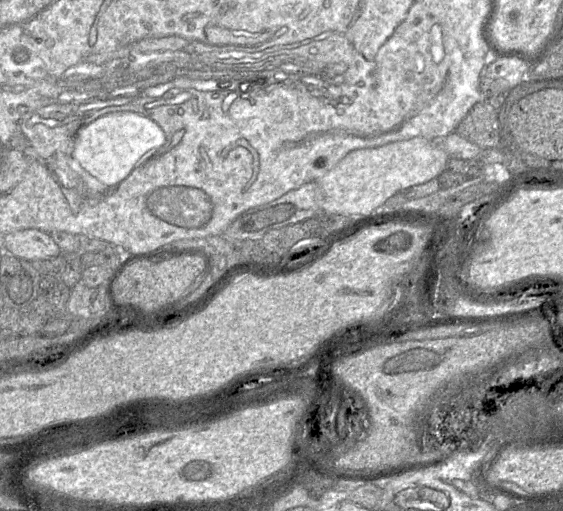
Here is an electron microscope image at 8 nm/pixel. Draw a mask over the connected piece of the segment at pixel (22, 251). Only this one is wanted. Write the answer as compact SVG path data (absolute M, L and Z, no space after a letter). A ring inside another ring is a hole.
M25 229L9 233L1 238L1 242L4 253L30 262L54 258L62 254L50 234L38 229Z

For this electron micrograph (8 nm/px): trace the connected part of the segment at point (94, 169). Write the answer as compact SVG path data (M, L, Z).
M132 112L110 113L89 123L76 135L71 160L81 170L83 181L92 192L105 192L108 187L115 187L123 181L147 152L161 148L165 142L165 133L153 120Z

